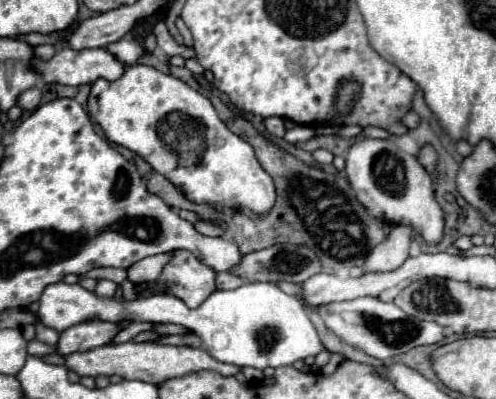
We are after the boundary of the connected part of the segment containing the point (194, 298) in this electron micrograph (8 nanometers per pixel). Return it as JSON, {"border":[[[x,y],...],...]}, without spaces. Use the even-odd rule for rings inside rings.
{"border":[[[186,249],[172,251],[172,259],[164,265],[158,281],[164,285],[164,291],[148,287],[140,291],[140,297],[166,293],[180,297],[190,307],[198,307],[216,291],[216,271]]]}

